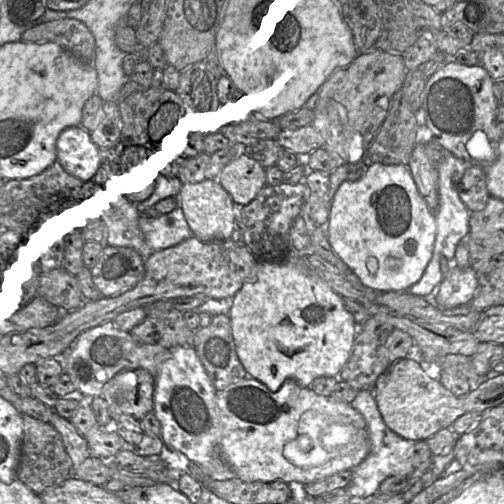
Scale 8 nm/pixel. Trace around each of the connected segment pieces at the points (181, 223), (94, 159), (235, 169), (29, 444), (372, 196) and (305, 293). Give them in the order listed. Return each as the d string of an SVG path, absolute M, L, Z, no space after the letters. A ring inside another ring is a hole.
M180 206L156 217L140 216L138 225L151 250L176 245L193 235Z
M82 126L64 129L56 141L57 161L76 179L92 183L100 169L99 148Z
M246 154L228 162L219 173L217 181L234 203L242 205L253 200L267 184L265 168Z
M23 414L23 437L16 478L40 495L45 489L72 476L72 462L59 432L49 423Z
M371 164L360 179L343 181L330 203L327 221L330 246L374 290L408 291L417 283L432 258L436 234L435 212L428 207L404 164ZM370 258L378 261L375 274L367 267Z
M307 255L258 260L234 294L228 314L237 356L248 376L276 392L287 379L309 387L318 377L338 377L351 354L358 325L336 293L307 263Z

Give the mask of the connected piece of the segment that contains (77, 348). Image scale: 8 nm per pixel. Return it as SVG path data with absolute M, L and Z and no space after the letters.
M113 321L83 331L62 353L54 356L77 391L86 399L101 396L105 384L117 373L130 369L146 369L154 378L161 363L169 358L169 349L159 343L142 344L130 332L120 330Z

